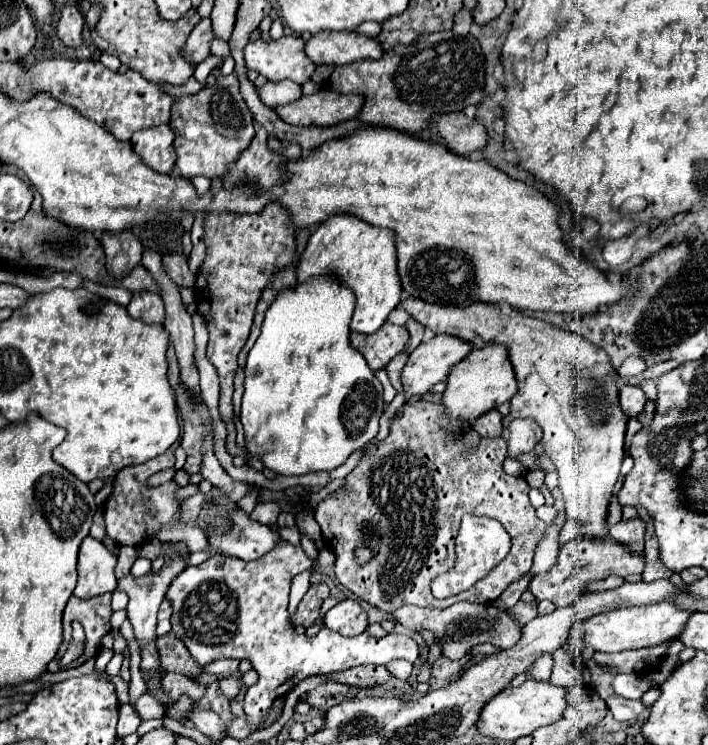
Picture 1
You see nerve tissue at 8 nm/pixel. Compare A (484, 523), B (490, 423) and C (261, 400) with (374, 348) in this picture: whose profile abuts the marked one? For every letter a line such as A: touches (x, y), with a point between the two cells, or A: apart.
A: apart
B: apart
C: touches (360, 353)

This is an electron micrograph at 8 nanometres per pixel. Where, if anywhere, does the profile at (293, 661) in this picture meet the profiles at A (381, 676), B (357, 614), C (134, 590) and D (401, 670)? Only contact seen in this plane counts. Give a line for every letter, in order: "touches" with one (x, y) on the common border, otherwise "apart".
A: touches (352, 667)
B: touches (339, 632)
C: touches (172, 581)
D: touches (400, 659)

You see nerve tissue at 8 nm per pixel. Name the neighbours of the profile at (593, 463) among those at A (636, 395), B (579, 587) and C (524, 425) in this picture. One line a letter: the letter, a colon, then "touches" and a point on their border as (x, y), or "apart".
A: touches (620, 405)
B: touches (593, 537)
C: touches (536, 422)

